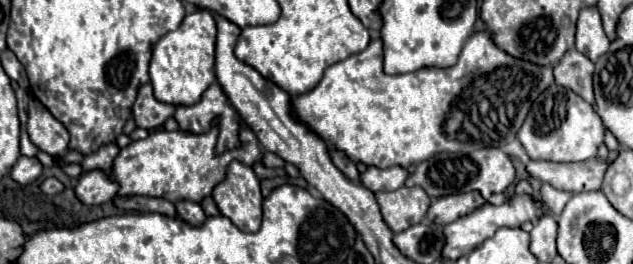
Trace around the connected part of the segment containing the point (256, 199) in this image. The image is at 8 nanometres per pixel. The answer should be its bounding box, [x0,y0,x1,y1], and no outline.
[213,162,261,232]

